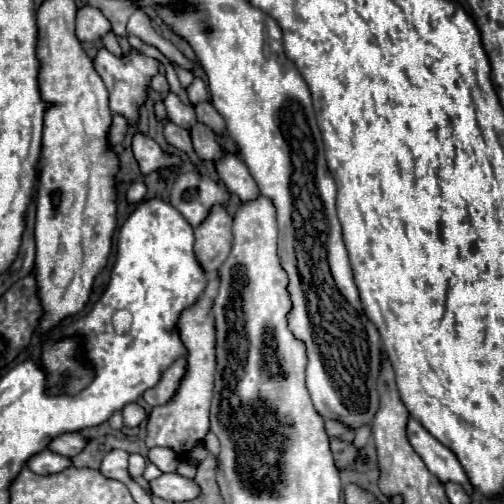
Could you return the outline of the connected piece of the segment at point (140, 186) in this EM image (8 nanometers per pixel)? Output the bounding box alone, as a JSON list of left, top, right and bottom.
[127,182,145,202]

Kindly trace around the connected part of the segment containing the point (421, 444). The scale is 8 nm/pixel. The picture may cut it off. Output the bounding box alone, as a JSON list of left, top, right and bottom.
[407,416,473,494]

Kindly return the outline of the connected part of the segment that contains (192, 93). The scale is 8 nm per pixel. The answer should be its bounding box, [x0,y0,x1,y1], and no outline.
[189,78,209,106]

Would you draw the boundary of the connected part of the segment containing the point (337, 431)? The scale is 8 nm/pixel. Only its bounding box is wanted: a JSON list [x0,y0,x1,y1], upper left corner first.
[325,422,353,440]

